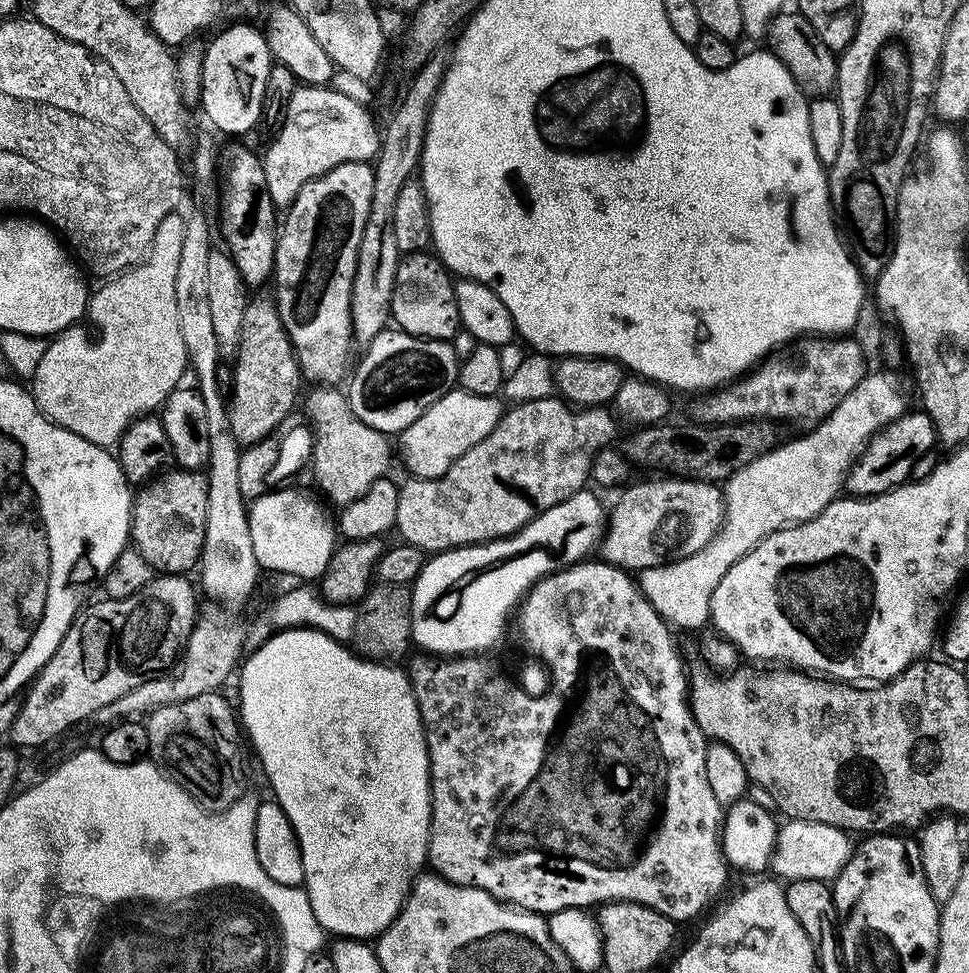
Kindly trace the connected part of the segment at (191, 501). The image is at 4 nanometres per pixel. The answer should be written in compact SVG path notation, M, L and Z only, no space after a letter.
M169 470L148 481L132 501L131 543L160 574L188 574L199 565L206 534L208 478L200 470Z

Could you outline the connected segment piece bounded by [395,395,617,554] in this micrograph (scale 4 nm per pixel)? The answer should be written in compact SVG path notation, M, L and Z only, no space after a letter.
M555 395L513 403L494 430L477 445L471 446L440 477L429 480L408 478L405 484L399 485L395 526L395 531L400 532L399 539L420 548L425 554L435 554L514 535L535 516L550 506L558 506L558 502L570 498L589 483L596 451L609 447L615 441L612 439L616 436L617 417L608 411L604 406L577 408Z

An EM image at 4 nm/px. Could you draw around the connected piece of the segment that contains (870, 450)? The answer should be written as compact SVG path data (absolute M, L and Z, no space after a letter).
M923 410L905 411L894 422L890 422L880 432L872 435L872 439L852 463L848 471L846 488L853 497L877 496L905 483L911 477L914 462L922 458L922 454L933 451L937 447L936 427Z

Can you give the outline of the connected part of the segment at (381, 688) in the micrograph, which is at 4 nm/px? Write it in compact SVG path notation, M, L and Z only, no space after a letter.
M316 628L283 629L269 636L253 652L256 653L249 660L247 657L243 661L238 672L238 677L240 676L238 720L242 725L242 732L248 735L248 740L252 743L265 774L268 775L268 784L273 792L271 795L280 804L290 827L293 828L304 867L302 887L310 898L314 918L318 918L325 933L333 937L371 941L396 921L414 878L419 877L425 867L428 854L428 831L432 821L432 782L428 778L428 742L424 739L424 723L420 717L416 695L412 693L409 673L405 669L403 672L400 668L391 668L388 662L373 662Z

